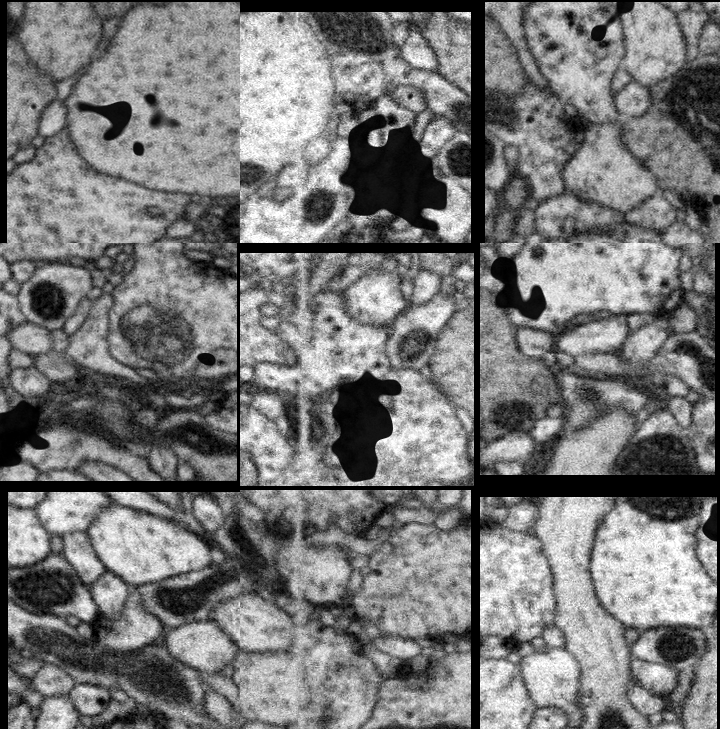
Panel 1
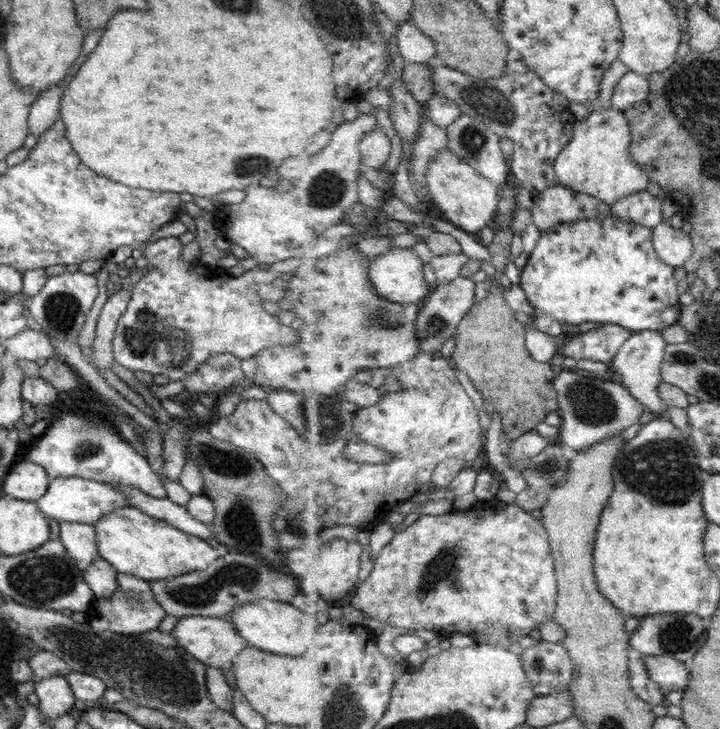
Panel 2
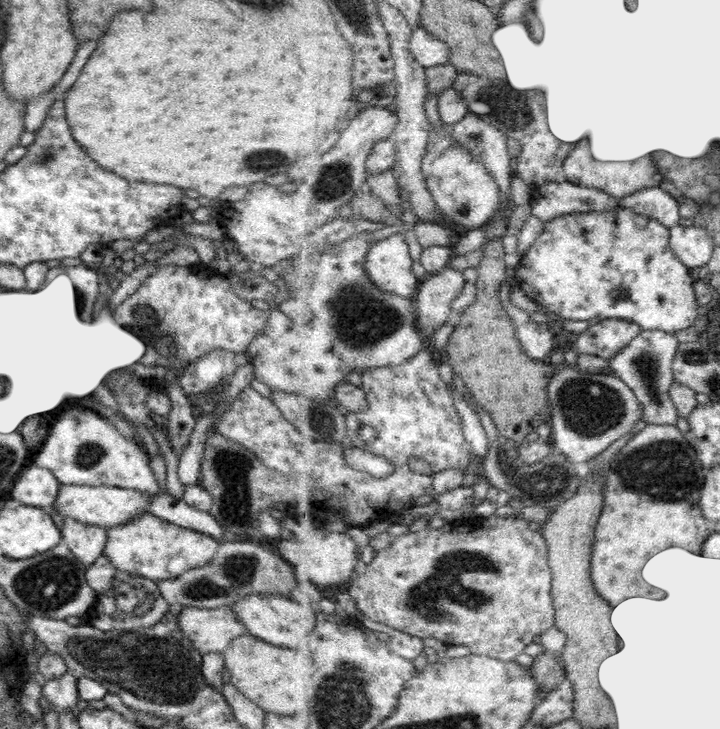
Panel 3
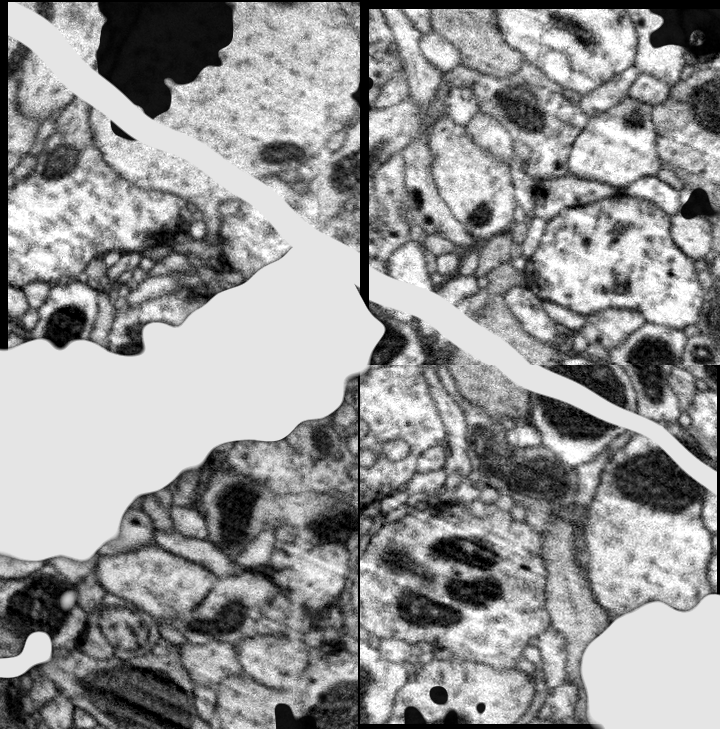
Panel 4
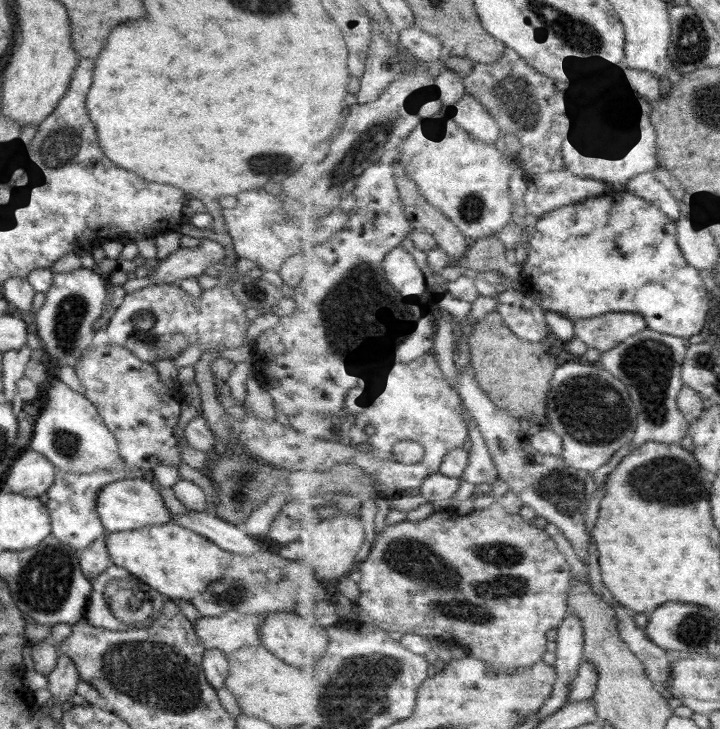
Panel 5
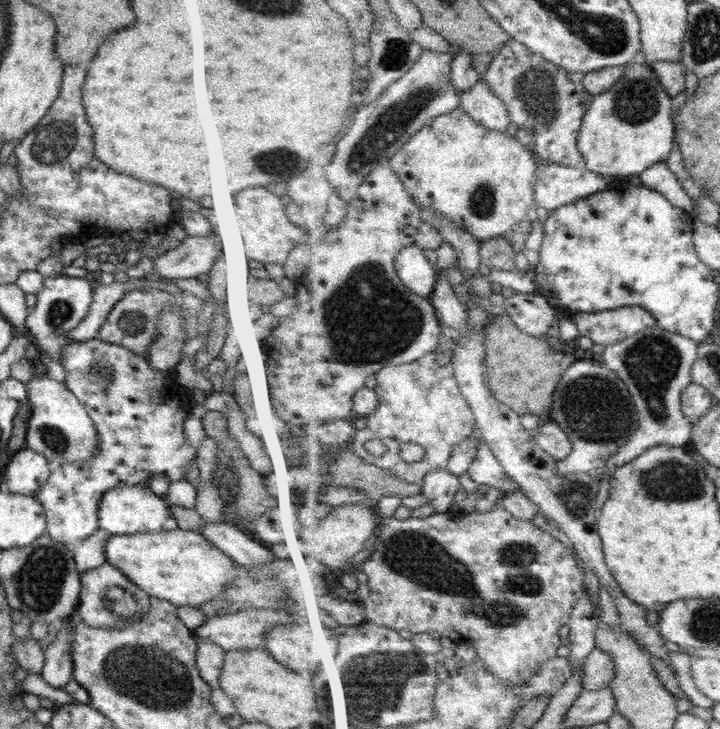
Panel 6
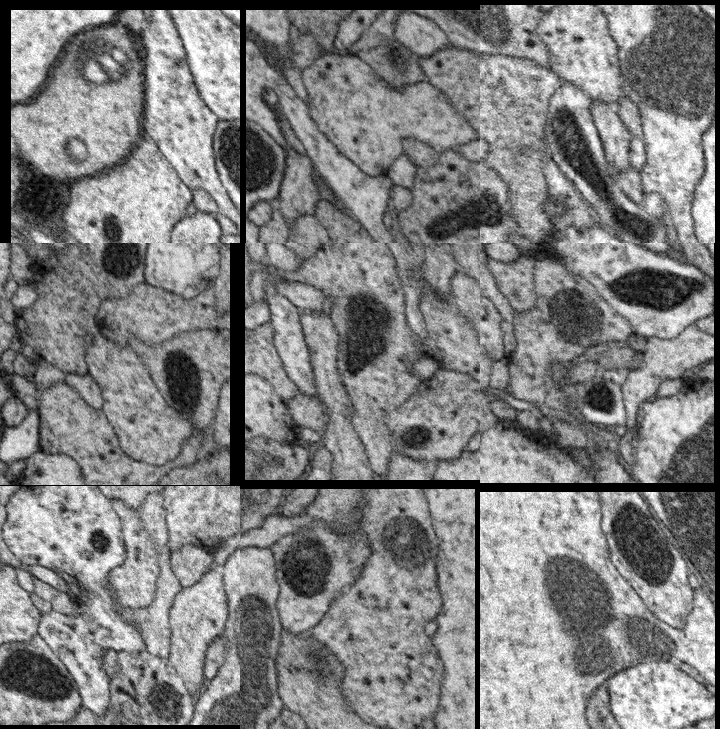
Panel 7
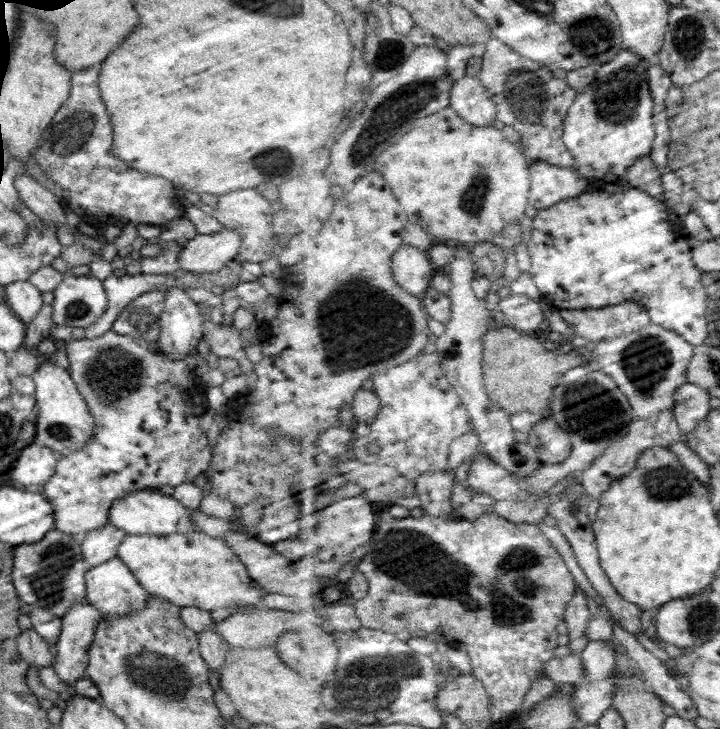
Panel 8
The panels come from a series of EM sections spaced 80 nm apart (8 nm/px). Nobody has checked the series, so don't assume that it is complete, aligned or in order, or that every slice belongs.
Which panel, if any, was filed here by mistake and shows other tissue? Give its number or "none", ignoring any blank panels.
7

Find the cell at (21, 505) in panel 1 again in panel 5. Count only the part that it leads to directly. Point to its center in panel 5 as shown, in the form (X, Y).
(31, 475)

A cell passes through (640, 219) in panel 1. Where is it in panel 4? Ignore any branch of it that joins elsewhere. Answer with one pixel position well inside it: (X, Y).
(649, 187)

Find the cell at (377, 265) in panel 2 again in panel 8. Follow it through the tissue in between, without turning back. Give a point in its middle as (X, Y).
(412, 267)

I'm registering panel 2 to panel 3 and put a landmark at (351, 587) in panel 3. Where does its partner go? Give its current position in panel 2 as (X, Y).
(355, 590)

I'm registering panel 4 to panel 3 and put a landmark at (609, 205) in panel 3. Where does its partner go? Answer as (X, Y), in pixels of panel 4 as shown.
(609, 199)

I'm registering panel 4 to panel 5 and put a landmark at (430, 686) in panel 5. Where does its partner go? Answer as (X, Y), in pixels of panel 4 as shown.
(412, 693)

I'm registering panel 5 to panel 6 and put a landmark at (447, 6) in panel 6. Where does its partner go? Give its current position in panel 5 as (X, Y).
(437, 8)

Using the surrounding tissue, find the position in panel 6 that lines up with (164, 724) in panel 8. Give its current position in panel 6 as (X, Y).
(157, 726)

